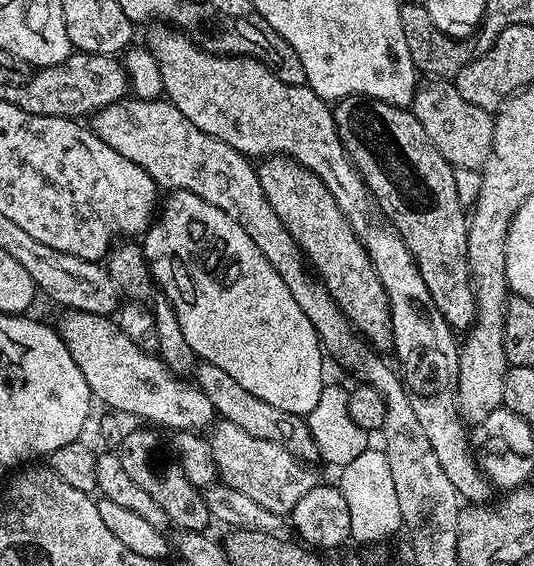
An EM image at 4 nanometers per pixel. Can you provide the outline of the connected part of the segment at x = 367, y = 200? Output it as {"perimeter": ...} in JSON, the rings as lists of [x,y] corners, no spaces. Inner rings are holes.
{"perimeter":[[[155,24],[151,28],[151,35],[148,36],[146,45],[157,60],[157,68],[161,68],[163,94],[166,100],[183,112],[197,128],[255,160],[272,154],[285,154],[288,158],[296,158],[329,188],[347,223],[361,240],[365,252],[371,256],[373,268],[387,293],[387,299],[391,304],[391,339],[393,349],[395,348],[395,358],[399,361],[397,370],[410,397],[413,410],[417,414],[418,423],[425,428],[438,463],[453,482],[460,499],[471,504],[486,503],[490,499],[487,497],[490,496],[491,490],[493,491],[493,486],[480,470],[473,450],[471,454],[471,442],[467,439],[466,428],[468,427],[459,412],[457,368],[460,343],[457,341],[456,331],[451,329],[445,316],[437,312],[437,304],[433,304],[433,296],[429,296],[429,288],[425,288],[425,280],[417,268],[410,248],[403,242],[395,225],[383,215],[383,210],[371,194],[371,189],[363,183],[359,171],[351,165],[351,160],[347,157],[347,149],[343,146],[335,127],[332,107],[324,99],[318,98],[306,84],[302,90],[291,90],[294,84],[286,82],[283,90],[287,90],[287,94],[259,94],[259,90],[275,90],[275,80],[278,78],[275,71],[264,62],[257,58],[210,54],[178,29],[168,28],[163,24]]]}

